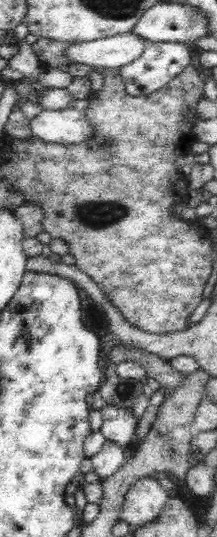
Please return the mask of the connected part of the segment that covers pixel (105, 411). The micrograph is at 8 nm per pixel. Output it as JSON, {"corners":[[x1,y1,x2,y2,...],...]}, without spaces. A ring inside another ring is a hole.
{"corners":[[106,404,101,407,100,414,103,418,103,426,100,431,106,440,110,440,119,446,129,446,133,433,139,426,139,418,135,417,132,409,122,405]]}

